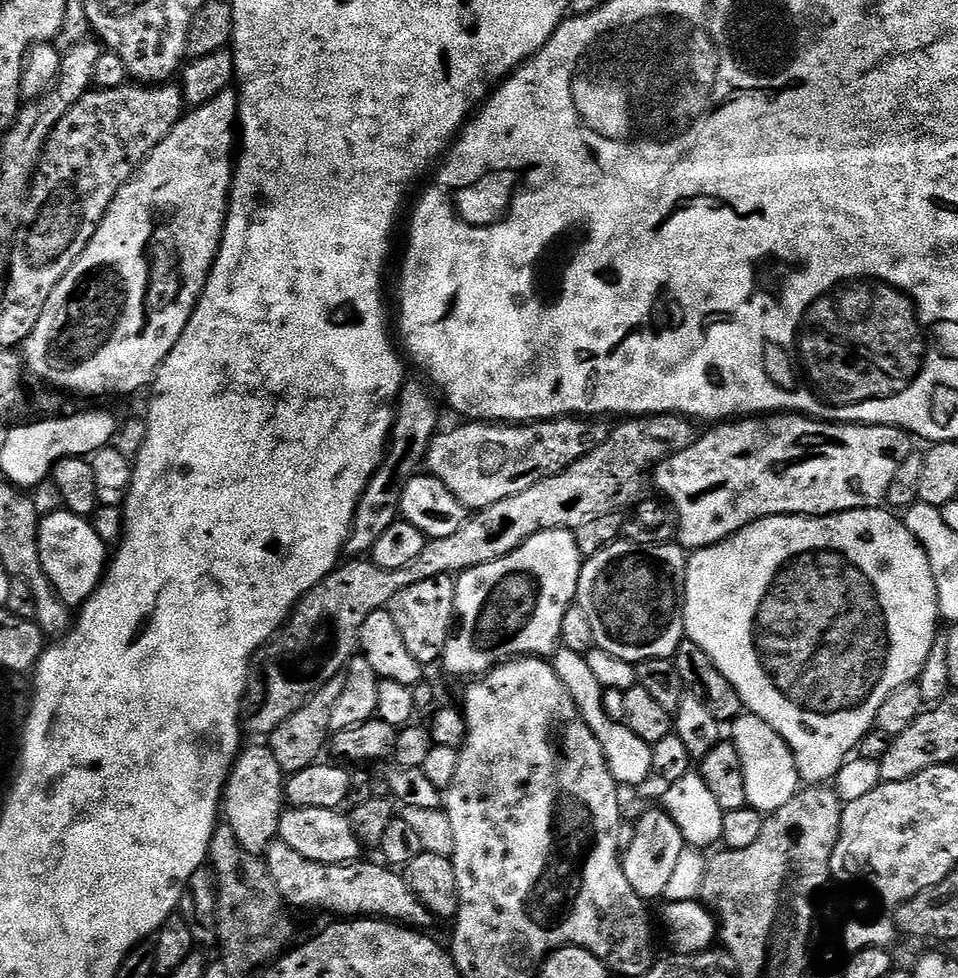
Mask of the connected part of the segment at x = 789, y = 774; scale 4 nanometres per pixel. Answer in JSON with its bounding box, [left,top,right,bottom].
[730,714,802,814]

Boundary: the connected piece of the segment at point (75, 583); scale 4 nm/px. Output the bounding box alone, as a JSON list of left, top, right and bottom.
[36,510,106,609]

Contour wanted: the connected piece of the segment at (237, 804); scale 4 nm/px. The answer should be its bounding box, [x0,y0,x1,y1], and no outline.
[222,746,286,857]

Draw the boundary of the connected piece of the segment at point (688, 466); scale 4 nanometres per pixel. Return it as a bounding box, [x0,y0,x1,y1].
[655,414,913,550]

